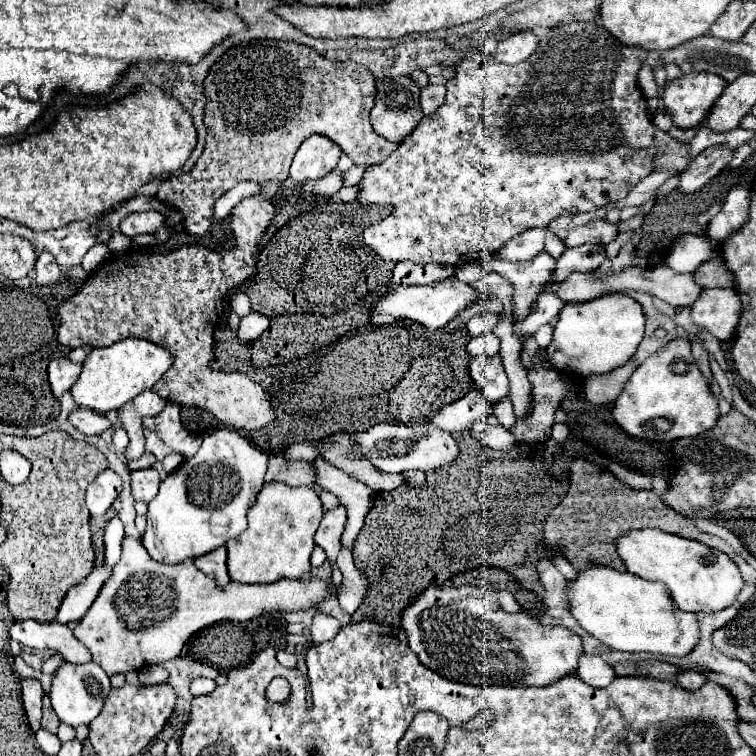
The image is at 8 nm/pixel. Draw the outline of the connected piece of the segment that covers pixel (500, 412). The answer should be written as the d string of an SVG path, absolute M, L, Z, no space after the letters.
M504 401L504 405L496 405L494 415L496 415L498 421L504 423L506 427L512 427L510 423L516 421L516 417L514 417L514 413L512 413L512 403L510 403L510 401Z

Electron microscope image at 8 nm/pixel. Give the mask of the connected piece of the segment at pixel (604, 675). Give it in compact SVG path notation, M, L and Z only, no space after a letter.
M584 655L580 659L580 665L576 669L576 675L584 683L588 683L590 687L598 687L598 689L610 685L616 679L616 673L614 673L614 667L612 665L608 665L600 657L588 657L588 655Z

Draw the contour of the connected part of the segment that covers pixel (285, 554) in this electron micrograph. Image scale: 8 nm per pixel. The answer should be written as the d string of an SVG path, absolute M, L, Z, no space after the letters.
M264 483L256 503L248 511L248 529L240 537L226 543L228 573L238 583L276 583L280 579L302 579L310 571L310 555L314 549L314 533L322 519L322 503L314 489L290 487L286 483Z

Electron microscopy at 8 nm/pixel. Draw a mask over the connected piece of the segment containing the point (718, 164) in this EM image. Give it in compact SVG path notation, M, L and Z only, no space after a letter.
M712 147L712 149L706 149L702 151L700 155L696 155L688 169L678 173L678 191L680 193L694 193L698 191L702 185L706 185L712 177L716 177L722 169L726 169L730 157L734 155L732 149L726 149L726 147Z

